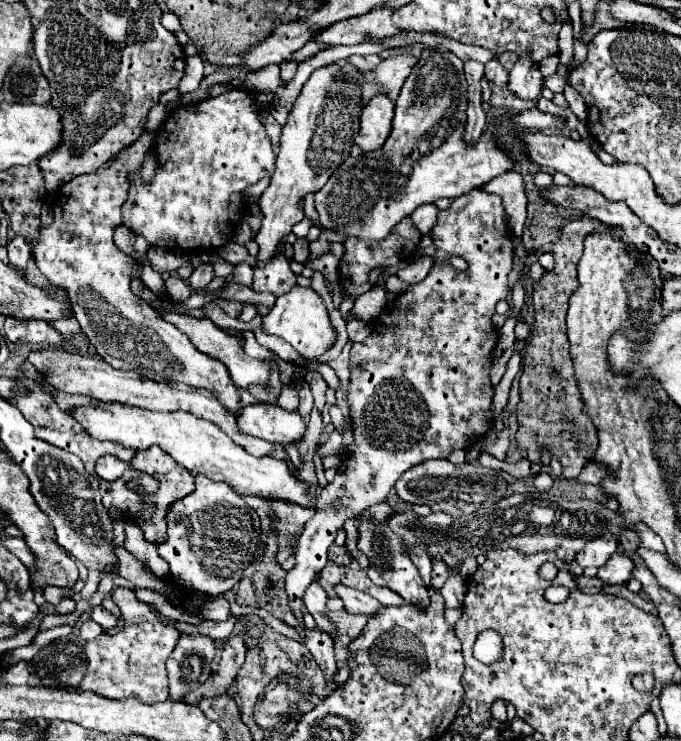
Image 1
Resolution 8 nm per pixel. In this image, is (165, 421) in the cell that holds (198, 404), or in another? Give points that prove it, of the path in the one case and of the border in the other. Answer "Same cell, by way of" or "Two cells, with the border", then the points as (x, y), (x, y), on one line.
Two cells, with the border (100, 402), (118, 402), (150, 411), (188, 412), (197, 418), (213, 422), (229, 438), (232, 438), (233, 442), (243, 446), (247, 452), (259, 456)

